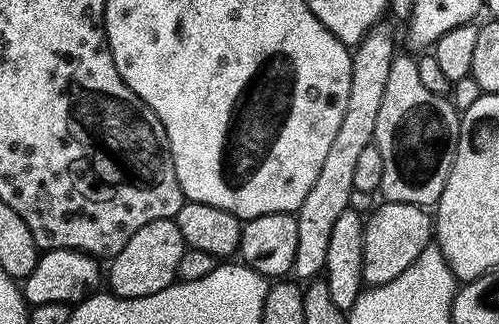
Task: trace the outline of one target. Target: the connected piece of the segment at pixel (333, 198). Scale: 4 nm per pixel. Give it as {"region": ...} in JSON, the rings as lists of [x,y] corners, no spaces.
{"region":[[[382,21],[371,28],[352,52],[351,94],[347,99],[347,111],[343,115],[343,122],[335,135],[330,152],[323,161],[319,177],[315,179],[311,192],[307,193],[303,205],[295,215],[299,240],[296,245],[292,274],[296,280],[311,281],[324,272],[331,230],[334,229],[335,221],[350,208],[349,201],[355,193],[354,168],[362,150],[372,144],[376,118],[383,101],[383,88],[387,85],[387,77],[391,73],[391,65],[395,58],[393,35],[389,32],[387,23]]]}

